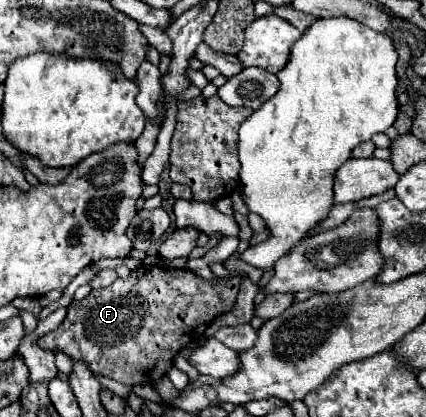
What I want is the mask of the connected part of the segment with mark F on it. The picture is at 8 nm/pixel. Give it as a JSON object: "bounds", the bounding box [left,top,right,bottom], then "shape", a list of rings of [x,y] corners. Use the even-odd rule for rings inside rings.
{"bounds":[38,266,242,386],"shape":[[[140,266],[126,280],[116,278],[110,286],[92,290],[84,300],[72,302],[68,306],[68,314],[60,324],[60,328],[38,338],[38,346],[52,354],[62,352],[72,360],[80,360],[94,374],[104,374],[126,386],[154,384],[158,378],[162,378],[168,372],[168,368],[174,364],[176,354],[186,344],[204,336],[206,328],[216,316],[230,312],[234,308],[240,282],[242,282],[240,276],[230,276],[230,278],[216,276],[214,280],[204,280],[190,270]]]}

